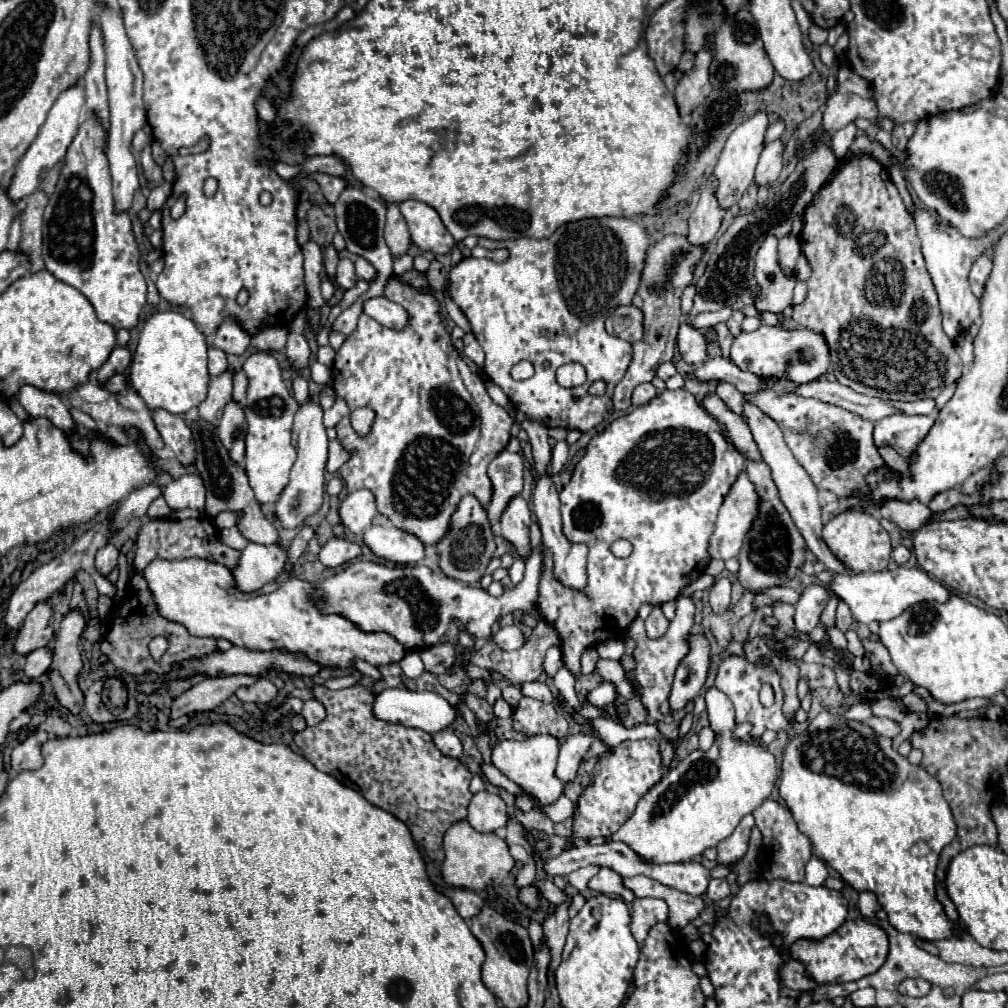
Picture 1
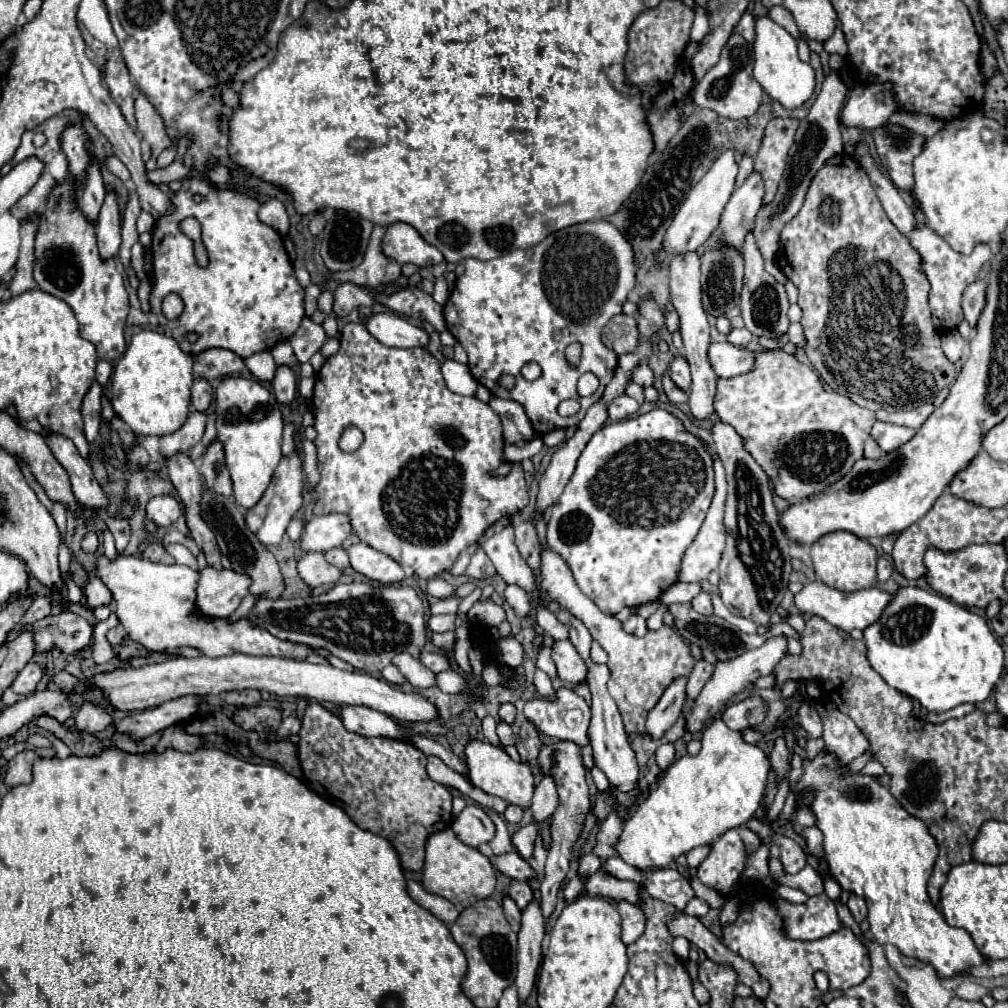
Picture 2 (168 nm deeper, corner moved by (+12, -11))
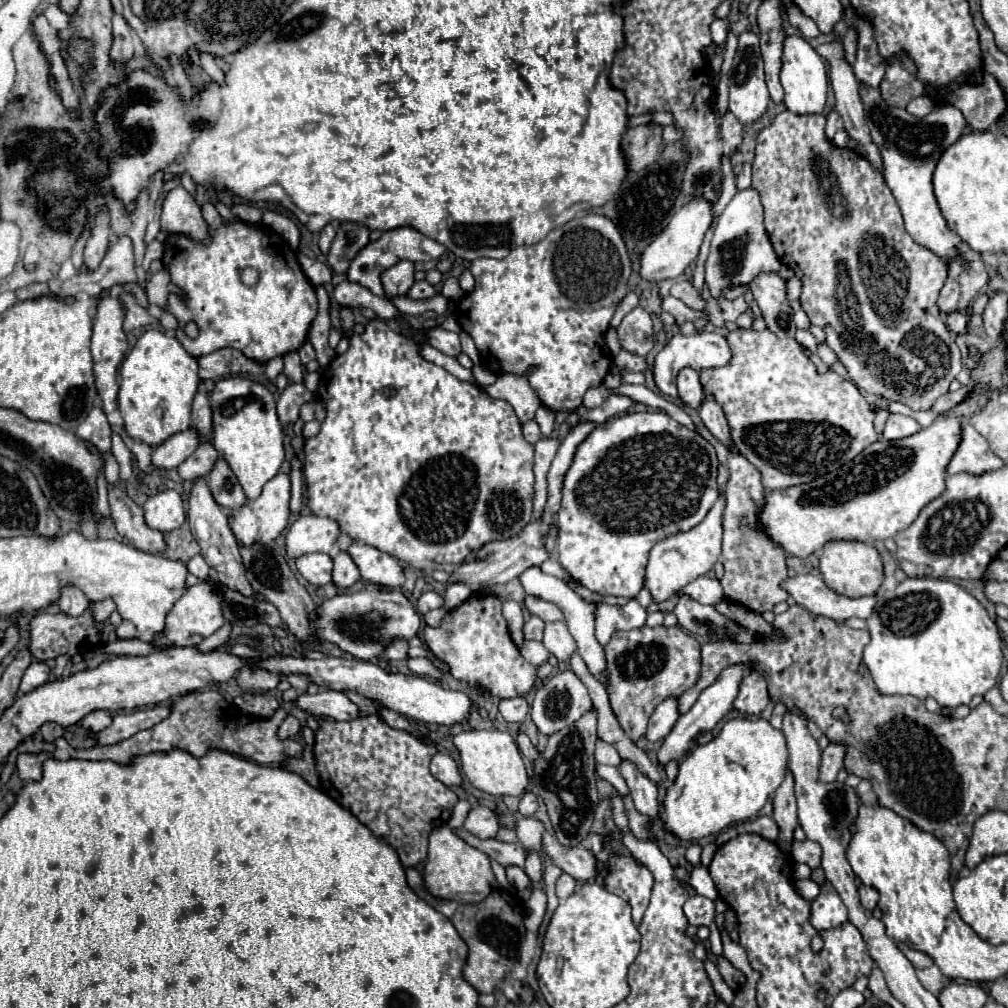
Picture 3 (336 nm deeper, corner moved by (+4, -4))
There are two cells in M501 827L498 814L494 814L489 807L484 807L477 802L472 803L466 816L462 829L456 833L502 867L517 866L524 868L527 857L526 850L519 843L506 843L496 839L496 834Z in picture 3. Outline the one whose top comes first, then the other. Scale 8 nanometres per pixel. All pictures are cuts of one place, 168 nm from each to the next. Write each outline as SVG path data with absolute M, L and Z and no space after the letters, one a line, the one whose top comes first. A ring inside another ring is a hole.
M477 802L472 803L466 816L463 829L472 833L479 839L495 838L501 827L498 814L494 814L489 807L484 807Z
M456 829L456 833L483 853L486 853L491 860L494 860L502 867L517 866L524 868L527 857L526 850L519 843L506 843L496 838L479 839L472 833L462 829Z

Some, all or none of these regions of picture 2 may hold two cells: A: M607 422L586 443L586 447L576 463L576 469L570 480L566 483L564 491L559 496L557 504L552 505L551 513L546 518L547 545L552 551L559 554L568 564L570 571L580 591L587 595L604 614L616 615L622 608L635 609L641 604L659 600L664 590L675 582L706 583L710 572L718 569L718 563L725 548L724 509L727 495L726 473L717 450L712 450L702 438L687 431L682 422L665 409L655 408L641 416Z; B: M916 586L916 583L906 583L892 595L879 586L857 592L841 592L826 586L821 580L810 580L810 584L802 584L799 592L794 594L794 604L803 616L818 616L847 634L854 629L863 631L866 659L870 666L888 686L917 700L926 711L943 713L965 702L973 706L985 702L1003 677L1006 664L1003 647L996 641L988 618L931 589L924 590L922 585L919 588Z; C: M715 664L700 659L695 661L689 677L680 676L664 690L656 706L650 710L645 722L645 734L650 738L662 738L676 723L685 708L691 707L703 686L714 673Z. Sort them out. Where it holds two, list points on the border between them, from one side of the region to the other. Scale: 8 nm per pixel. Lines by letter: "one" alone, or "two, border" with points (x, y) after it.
A: two, border (698, 438), (711, 457), (714, 492), (697, 534), (683, 551), (679, 562), (677, 580)
B: two, border (893, 595), (879, 617), (863, 631)
C: two, border (688, 677), (685, 683), (685, 707)

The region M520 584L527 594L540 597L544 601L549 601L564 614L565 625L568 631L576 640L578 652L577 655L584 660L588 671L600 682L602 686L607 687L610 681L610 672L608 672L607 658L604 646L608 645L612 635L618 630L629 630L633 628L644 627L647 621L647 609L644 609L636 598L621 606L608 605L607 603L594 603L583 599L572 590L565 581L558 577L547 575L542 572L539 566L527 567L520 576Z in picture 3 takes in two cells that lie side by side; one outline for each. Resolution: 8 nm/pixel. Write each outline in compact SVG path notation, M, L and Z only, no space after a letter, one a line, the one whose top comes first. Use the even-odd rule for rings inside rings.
M539 566L527 567L527 569L518 576L518 579L527 594L540 597L540 599L544 599L544 601L549 601L553 605L557 605L564 614L563 621L565 621L568 631L570 631L572 637L576 640L578 648L577 655L584 660L584 664L588 667L589 673L593 675L602 686L607 687L610 681L610 672L608 672L606 653L604 646L600 645L595 634L597 603L583 599L578 593L575 593L565 581L550 574L547 575L543 573Z
M636 598L621 606L597 603L595 623L597 641L600 645L606 646L616 631L644 627L647 614L647 609L644 609Z

